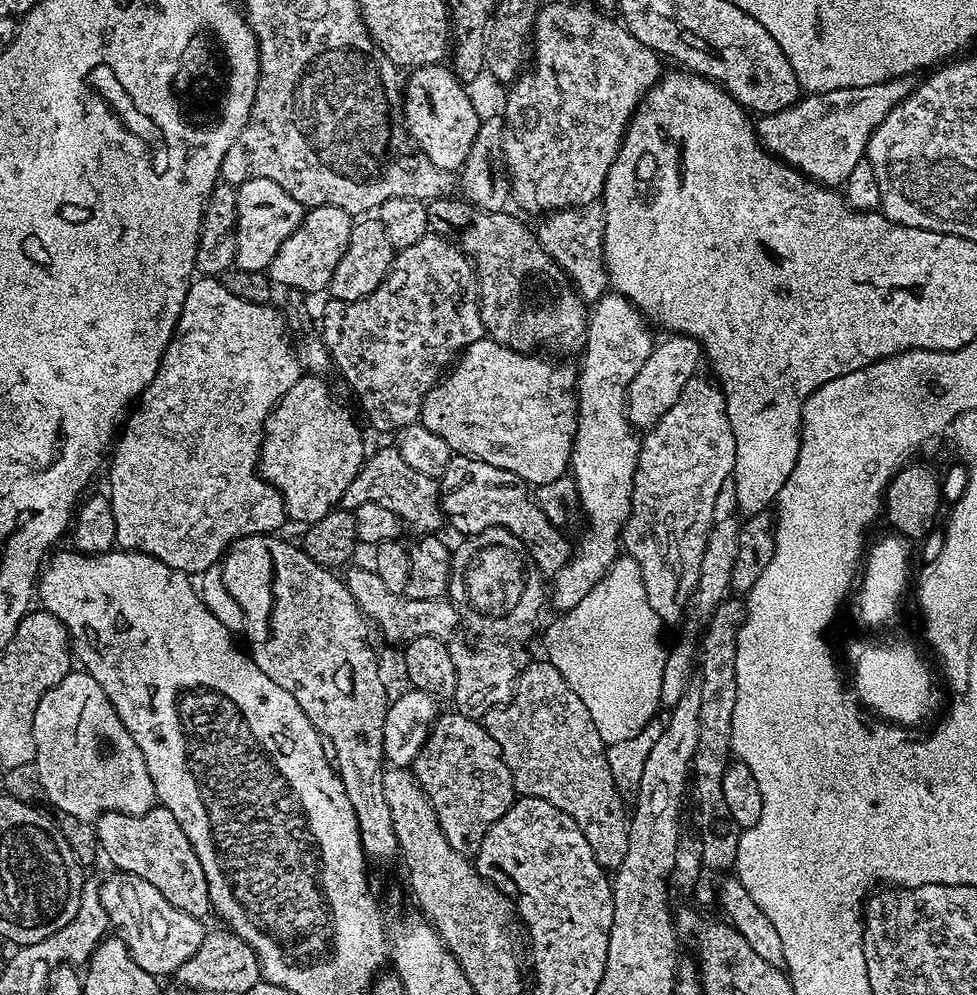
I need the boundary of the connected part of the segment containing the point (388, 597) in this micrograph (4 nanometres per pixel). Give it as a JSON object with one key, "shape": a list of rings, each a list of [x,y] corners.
{"shape":[[[371,568],[347,569],[346,583],[354,601],[373,625],[384,631],[388,640],[407,642],[414,638],[438,638],[447,641],[458,627],[458,613],[455,604],[447,598],[427,600],[426,598],[410,598],[399,592],[386,590],[382,578]]]}

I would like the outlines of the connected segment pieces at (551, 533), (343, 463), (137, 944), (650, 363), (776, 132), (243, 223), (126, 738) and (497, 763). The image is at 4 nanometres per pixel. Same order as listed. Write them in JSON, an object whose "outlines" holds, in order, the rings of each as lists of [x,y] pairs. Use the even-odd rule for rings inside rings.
{"outlines":[[[[456,454],[440,477],[439,488],[442,493],[440,506],[448,524],[452,523],[456,528],[462,527],[463,524],[472,524],[473,533],[487,528],[510,530],[528,547],[528,552],[541,573],[559,572],[573,555],[573,545],[568,545],[567,538],[560,533],[561,529],[552,524],[536,504],[529,485],[513,479],[510,470],[502,470],[498,466],[490,466],[490,462]]],[[[304,374],[268,415],[264,424],[264,442],[260,445],[260,475],[264,481],[273,484],[280,492],[284,510],[289,521],[304,520],[305,525],[321,520],[327,512],[339,505],[346,493],[347,486],[354,481],[366,459],[364,440],[360,437],[360,428],[352,417],[352,412],[332,393],[330,385],[316,374]]],[[[119,870],[103,878],[100,884],[101,902],[104,903],[109,925],[118,933],[120,941],[130,950],[134,962],[157,978],[171,977],[202,946],[206,931],[201,917],[178,910],[146,878],[131,876]],[[117,928],[117,929],[116,929]]],[[[683,334],[671,335],[665,344],[657,343],[653,352],[642,366],[642,370],[634,376],[634,382],[628,387],[626,411],[628,420],[637,430],[649,430],[655,427],[670,406],[678,401],[683,387],[701,371],[702,349],[700,343],[692,336]]],[[[911,75],[895,76],[874,86],[813,92],[786,110],[761,115],[754,124],[757,137],[776,159],[791,164],[816,183],[843,185],[850,178],[850,170],[865,159],[874,130],[890,114],[890,110],[898,106],[898,102],[911,94],[914,87],[912,79]]],[[[250,178],[239,184],[236,193],[238,194],[238,222],[236,223],[235,267],[255,272],[265,271],[270,266],[274,254],[278,254],[282,242],[286,242],[286,238],[290,238],[290,234],[298,230],[298,226],[304,220],[306,209],[303,204],[294,202],[294,198],[290,198],[290,194],[286,194],[286,190],[278,186],[278,182],[270,182],[270,178]]],[[[73,670],[58,682],[46,694],[42,694],[42,702],[38,702],[38,710],[34,710],[34,761],[40,779],[40,791],[50,803],[56,807],[57,813],[74,814],[79,820],[95,821],[103,812],[121,812],[131,816],[141,816],[157,807],[158,801],[154,782],[150,778],[150,770],[146,770],[146,758],[142,758],[142,750],[138,750],[138,742],[130,738],[130,730],[116,713],[116,707],[102,690],[94,678],[83,670]]],[[[449,710],[445,716],[437,715],[432,732],[422,750],[418,750],[410,771],[434,806],[446,842],[466,857],[479,850],[486,830],[510,810],[518,796],[498,742],[494,742],[481,721],[466,718],[455,710]]]]}

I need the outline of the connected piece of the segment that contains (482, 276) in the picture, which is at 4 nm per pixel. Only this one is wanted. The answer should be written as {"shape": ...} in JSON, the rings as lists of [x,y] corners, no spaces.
{"shape":[[[451,195],[427,201],[428,227],[433,233],[444,234],[447,233],[448,220],[464,220],[457,226],[454,240],[476,269],[476,278],[480,281],[480,313],[487,339],[515,352],[536,354],[543,350],[545,353],[561,352],[564,356],[583,353],[588,342],[589,305],[572,287],[572,281],[556,265],[551,254],[540,245],[535,231],[531,227],[527,228],[518,217],[511,216],[508,210],[480,211],[468,200],[456,199],[455,195]]]}

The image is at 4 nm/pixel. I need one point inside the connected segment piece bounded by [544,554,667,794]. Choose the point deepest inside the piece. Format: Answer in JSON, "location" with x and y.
{"location":[608,648]}

